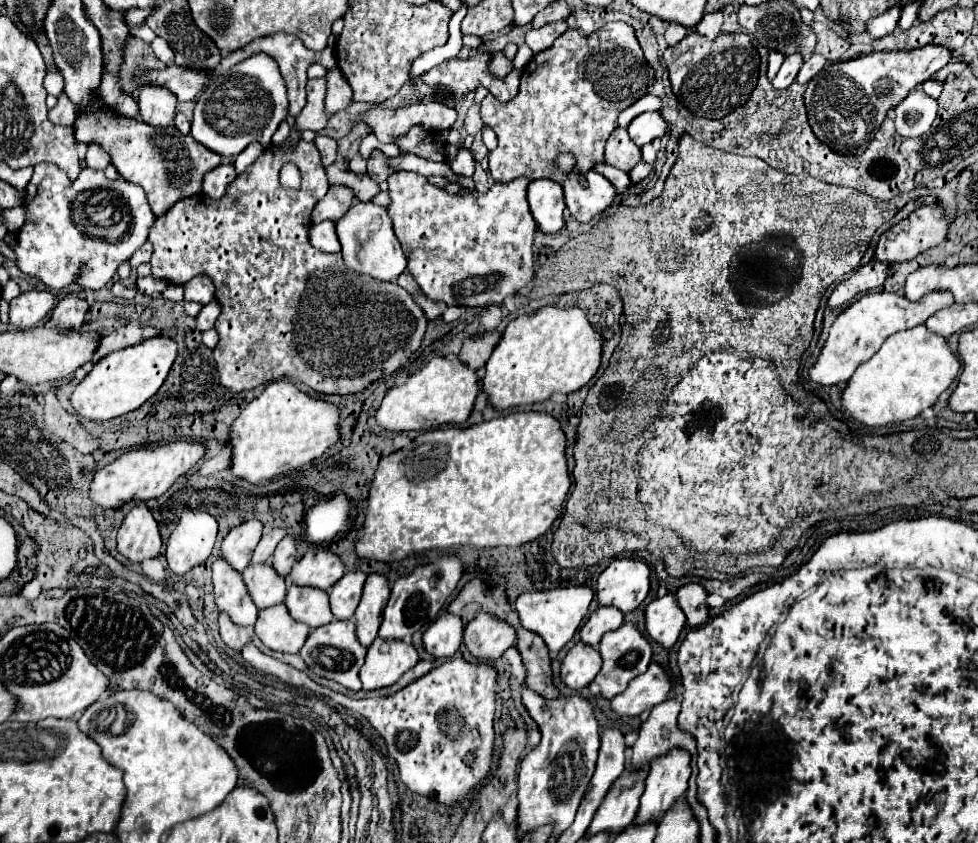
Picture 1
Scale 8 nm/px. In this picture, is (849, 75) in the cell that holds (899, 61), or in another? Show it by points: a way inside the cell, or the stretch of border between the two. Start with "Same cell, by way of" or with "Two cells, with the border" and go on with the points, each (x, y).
Same cell, by way of (877, 70)

